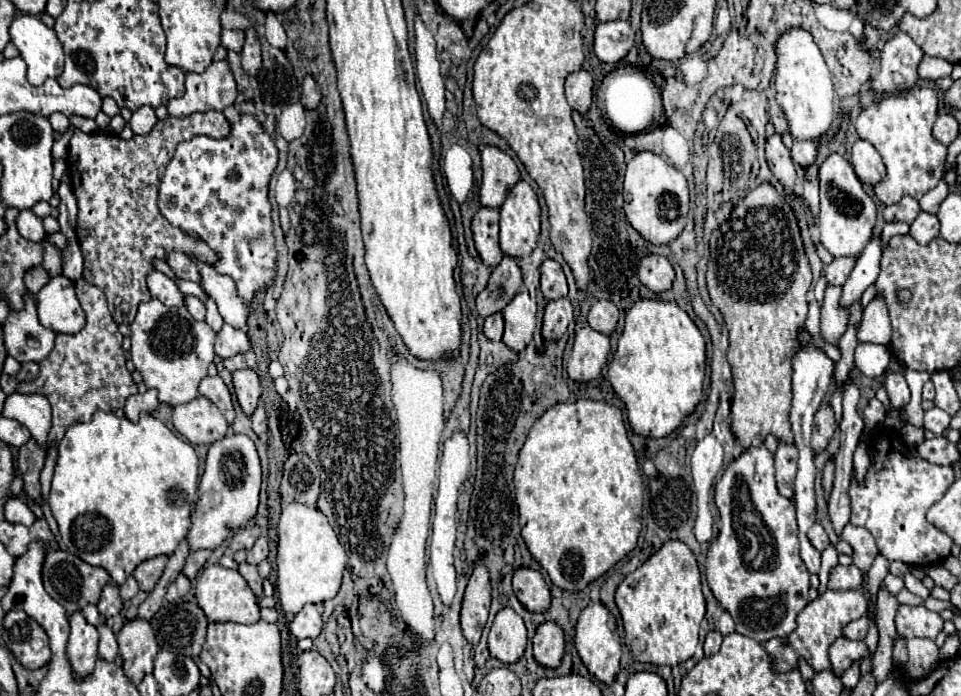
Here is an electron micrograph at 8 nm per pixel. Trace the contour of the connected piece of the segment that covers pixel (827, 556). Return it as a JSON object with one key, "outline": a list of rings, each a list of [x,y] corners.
{"outline":[[[829,545],[829,547],[821,553],[821,571],[819,571],[819,581],[821,581],[821,585],[819,585],[819,589],[817,589],[819,595],[827,591],[827,577],[829,577],[829,571],[839,563],[837,557],[839,557],[839,553],[837,553],[835,545]]]}

